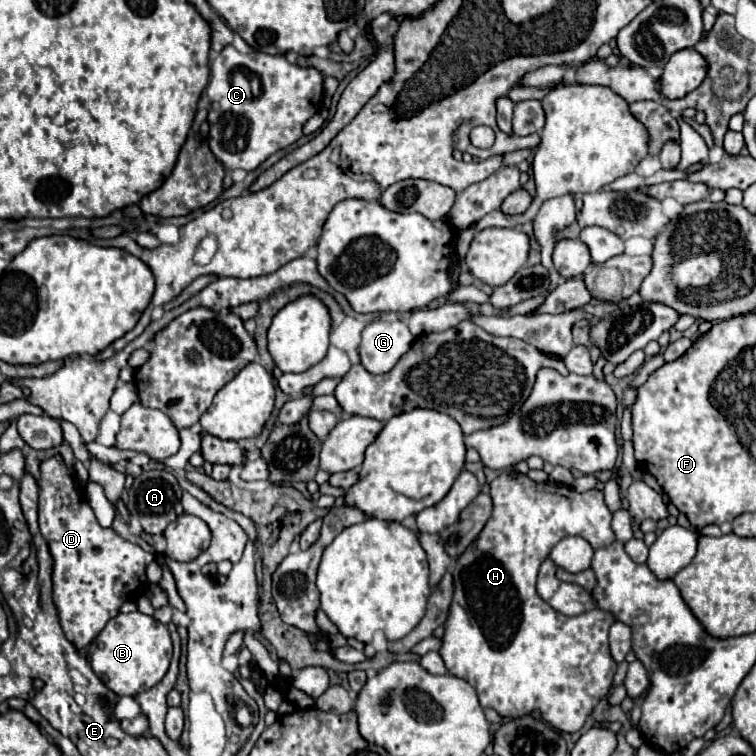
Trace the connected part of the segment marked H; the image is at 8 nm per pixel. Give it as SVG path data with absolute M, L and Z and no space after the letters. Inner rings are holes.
M505 472L505 474L497 476L491 482L491 500L493 500L493 512L491 512L491 518L487 520L487 526L477 536L473 548L469 548L469 552L465 552L465 556L461 556L455 562L455 572L453 572L453 578L455 578L453 612L451 612L451 616L447 620L447 630L443 634L443 646L441 646L439 654L441 654L441 658L443 658L443 662L445 662L447 670L449 670L449 674L453 674L457 678L463 678L469 684L475 684L475 690L477 690L477 696L479 696L479 702L481 702L483 708L493 708L503 718L519 718L523 714L529 714L531 710L539 710L541 712L541 720L545 724L549 724L551 728L555 728L559 732L567 732L567 734L579 732L583 728L583 724L587 722L587 718L591 716L593 708L609 694L609 688L611 688L611 682L613 682L613 674L617 670L617 664L613 662L613 658L609 654L609 644L607 644L607 632L609 632L609 626L615 622L615 618L609 616L609 612L603 612L603 610L591 610L591 612L585 612L581 616L563 616L561 612L553 610L537 594L537 590L535 590L535 576L539 572L541 562L549 556L551 548L555 544L559 544L557 540L563 540L567 536L579 534L581 538L589 540L589 544L593 548L603 548L603 546L613 544L615 542L615 532L611 528L611 512L609 512L609 508L603 502L603 492L601 490L589 490L589 492L579 494L579 492L573 492L571 488L567 488L567 486L557 486L553 482L545 482L545 484L531 482L521 472L517 472L515 476L511 476L511 472Z

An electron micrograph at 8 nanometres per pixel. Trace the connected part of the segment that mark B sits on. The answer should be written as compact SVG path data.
M141 612L115 616L91 642L91 668L117 696L137 696L139 692L157 686L169 670L171 656L173 648L167 626Z

